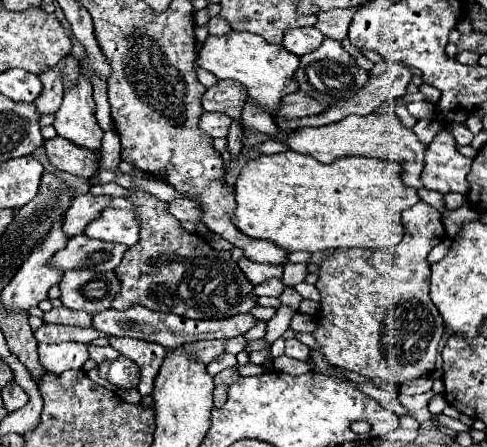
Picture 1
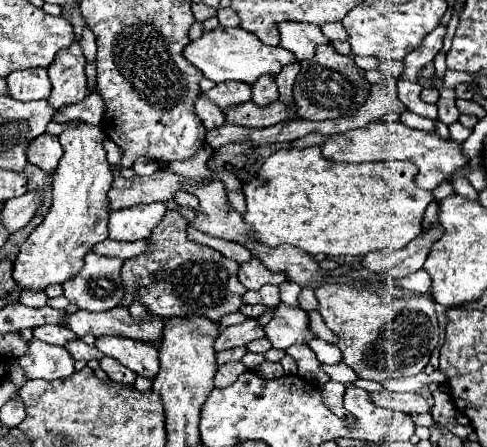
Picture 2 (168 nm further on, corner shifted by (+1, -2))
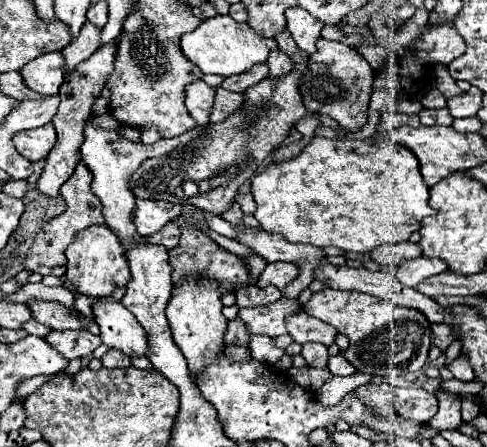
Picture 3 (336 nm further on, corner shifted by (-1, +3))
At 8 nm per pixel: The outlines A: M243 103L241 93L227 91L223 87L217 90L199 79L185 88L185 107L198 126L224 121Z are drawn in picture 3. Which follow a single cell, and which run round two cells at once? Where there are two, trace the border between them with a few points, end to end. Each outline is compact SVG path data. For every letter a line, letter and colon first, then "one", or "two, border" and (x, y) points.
A: two, border (215, 89), (213, 104), (208, 116), (209, 122)

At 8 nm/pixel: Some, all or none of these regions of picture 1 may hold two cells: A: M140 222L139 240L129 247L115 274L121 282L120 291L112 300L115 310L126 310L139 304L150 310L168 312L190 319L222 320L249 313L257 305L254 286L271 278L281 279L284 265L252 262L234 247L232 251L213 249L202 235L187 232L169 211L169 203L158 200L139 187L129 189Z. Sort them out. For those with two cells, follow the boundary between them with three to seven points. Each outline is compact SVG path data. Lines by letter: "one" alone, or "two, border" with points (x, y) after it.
A: two, border (231, 251), (230, 255), (239, 269), (254, 285)

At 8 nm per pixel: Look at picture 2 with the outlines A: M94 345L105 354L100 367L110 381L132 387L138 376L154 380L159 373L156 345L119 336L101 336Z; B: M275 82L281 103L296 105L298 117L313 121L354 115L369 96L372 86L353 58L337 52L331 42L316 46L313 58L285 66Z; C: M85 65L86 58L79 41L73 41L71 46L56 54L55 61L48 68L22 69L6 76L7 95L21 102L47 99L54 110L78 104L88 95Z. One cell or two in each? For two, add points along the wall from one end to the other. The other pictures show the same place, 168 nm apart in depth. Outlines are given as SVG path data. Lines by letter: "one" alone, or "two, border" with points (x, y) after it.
A: two, border (105, 356), (109, 355), (117, 359), (138, 375)
B: two, border (299, 62), (299, 71), (296, 74), (291, 89), (293, 103)
C: two, border (48, 68), (47, 74), (51, 89), (47, 98)

